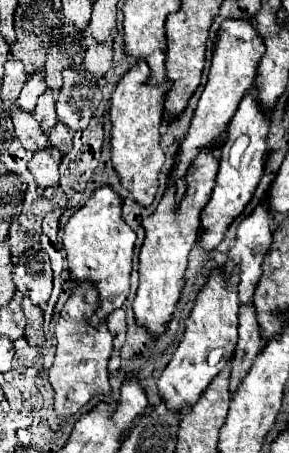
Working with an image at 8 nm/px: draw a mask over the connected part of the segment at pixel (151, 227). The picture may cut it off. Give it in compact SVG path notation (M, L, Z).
M219 145L205 147L199 151L199 155L195 157L195 161L191 163L191 167L185 173L187 191L185 191L183 199L179 201L179 205L175 199L177 197L175 183L169 179L159 207L155 209L153 215L149 215L141 221L141 225L145 229L145 241L141 245L141 257L139 257L139 269L137 269L139 271L139 289L137 289L137 295L133 301L133 311L135 311L137 323L145 325L153 335L161 335L165 331L165 323L171 319L175 303L181 297L185 269L187 269L187 255L189 255L189 249L193 247L193 243L201 235L201 211L209 203L215 175L219 169L219 159L215 155L217 149L219 149Z

